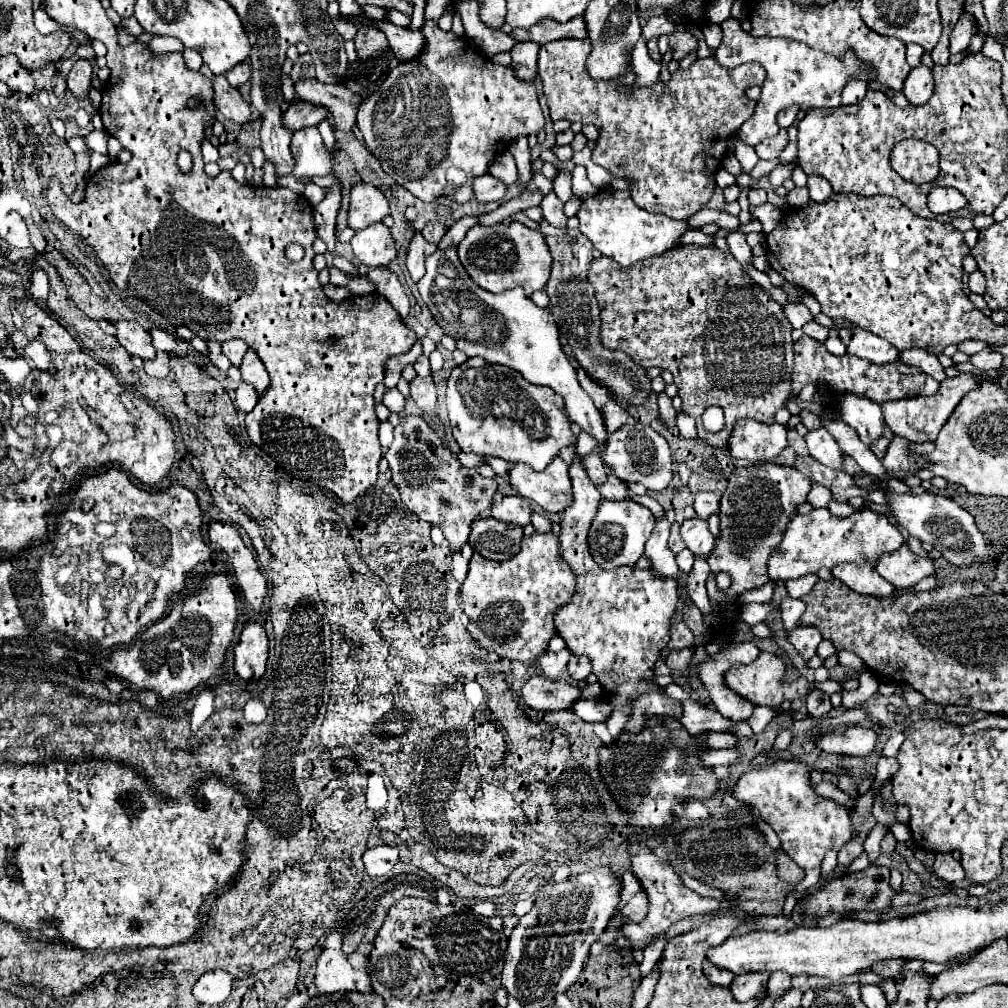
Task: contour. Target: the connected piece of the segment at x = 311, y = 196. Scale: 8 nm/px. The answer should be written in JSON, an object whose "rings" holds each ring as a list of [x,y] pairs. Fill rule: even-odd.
{"rings":[[[308,183],[305,186],[305,190],[303,192],[303,197],[312,205],[316,206],[319,204],[325,197],[325,190],[315,183]]]}

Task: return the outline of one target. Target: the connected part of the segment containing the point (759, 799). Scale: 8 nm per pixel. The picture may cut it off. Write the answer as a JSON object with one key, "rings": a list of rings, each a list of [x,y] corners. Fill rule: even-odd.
{"rings":[[[778,759],[764,769],[742,773],[732,789],[732,795],[740,803],[760,811],[760,817],[778,833],[782,849],[806,871],[805,878],[785,898],[783,915],[790,917],[797,904],[797,896],[818,883],[824,855],[828,851],[840,851],[846,843],[854,841],[856,831],[850,821],[850,809],[834,799],[816,795],[808,765],[786,759]]]}

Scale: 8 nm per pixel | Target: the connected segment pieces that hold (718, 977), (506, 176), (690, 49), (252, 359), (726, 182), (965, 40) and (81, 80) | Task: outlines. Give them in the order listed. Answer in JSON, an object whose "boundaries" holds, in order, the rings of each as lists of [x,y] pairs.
{"boundaries":[[[[708,961],[704,963],[704,975],[710,979],[710,983],[716,983],[716,985],[720,985],[720,987],[728,987],[730,981],[734,979],[734,975],[732,975],[730,971],[720,969],[720,967],[716,967],[716,965],[708,963]]],[[[510,151],[496,155],[496,159],[490,163],[490,175],[498,177],[506,185],[516,183],[516,163],[514,163],[514,157]]],[[[674,31],[668,35],[668,39],[670,39],[670,49],[672,49],[672,59],[678,63],[686,55],[698,51],[698,39],[688,31]]],[[[252,349],[246,351],[246,355],[242,359],[242,365],[240,365],[240,373],[242,373],[242,379],[252,383],[260,395],[268,389],[270,379],[268,379],[268,373],[264,369],[264,363],[256,355],[256,351],[252,351]]],[[[718,167],[718,169],[716,169],[714,179],[716,179],[716,185],[718,185],[718,187],[722,187],[722,189],[724,189],[724,187],[730,187],[732,183],[736,183],[736,177],[734,177],[734,175],[730,175],[724,167]]],[[[967,11],[962,13],[951,35],[949,50],[951,54],[964,52],[974,34],[978,31],[975,17]]],[[[78,59],[72,67],[72,71],[68,73],[68,89],[74,95],[86,95],[88,87],[90,87],[90,61],[88,59]]]]}

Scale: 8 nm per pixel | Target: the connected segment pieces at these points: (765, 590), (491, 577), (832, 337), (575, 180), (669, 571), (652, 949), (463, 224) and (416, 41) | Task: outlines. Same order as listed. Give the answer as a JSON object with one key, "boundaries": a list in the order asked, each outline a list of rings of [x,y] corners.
{"boundaries":[[[[770,581],[766,585],[762,585],[760,589],[752,589],[752,591],[746,591],[742,597],[740,597],[740,603],[766,603],[770,601],[770,597],[774,595],[774,589],[776,589],[776,581]]],[[[534,533],[522,539],[520,553],[508,561],[498,563],[474,553],[460,597],[472,639],[498,657],[532,663],[546,653],[548,641],[556,637],[554,613],[572,599],[572,591],[576,591],[576,577],[560,557],[558,537]]],[[[830,329],[828,339],[824,341],[826,349],[835,355],[843,355],[846,353],[846,345],[840,341],[838,330]]],[[[576,165],[572,171],[572,189],[574,189],[574,195],[578,195],[580,199],[588,199],[596,195],[596,187],[588,181],[586,169],[582,165]]],[[[666,517],[656,521],[652,537],[646,543],[644,555],[648,557],[650,569],[654,571],[656,577],[660,577],[660,579],[666,579],[666,577],[678,579],[680,569],[674,561],[672,551],[668,551],[668,531],[670,531],[670,523],[666,521]]],[[[666,937],[664,939],[659,939],[656,942],[648,945],[643,950],[643,961],[640,964],[640,977],[638,980],[635,980],[633,982],[633,991],[635,992],[638,986],[641,983],[641,980],[652,971],[656,961],[659,959],[660,955],[662,954],[663,950],[665,949],[666,945],[668,943],[668,940]]],[[[462,217],[460,221],[456,221],[456,223],[446,231],[444,239],[438,243],[438,249],[444,251],[444,249],[448,249],[448,247],[452,247],[452,245],[458,245],[458,243],[464,239],[466,231],[476,225],[476,221],[478,221],[476,217]]],[[[342,15],[340,19],[354,25],[356,29],[360,29],[360,27],[382,29],[386,33],[388,43],[394,49],[394,55],[398,61],[410,61],[422,53],[424,37],[420,31],[408,31],[404,27],[392,25],[390,21],[374,21],[374,19],[366,19],[366,17],[344,17]]]]}

